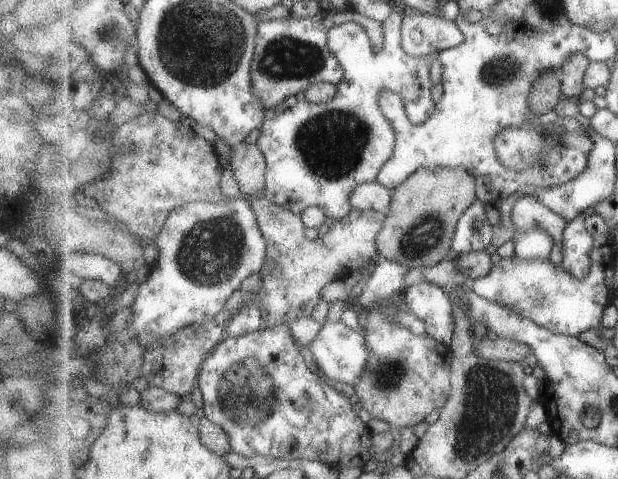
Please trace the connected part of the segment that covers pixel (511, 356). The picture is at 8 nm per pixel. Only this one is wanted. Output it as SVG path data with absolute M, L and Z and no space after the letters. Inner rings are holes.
M484 336L480 340L474 340L474 344L474 352L484 359L511 360L512 363L520 363L528 354L533 354L529 344L506 337L497 337L491 340Z

